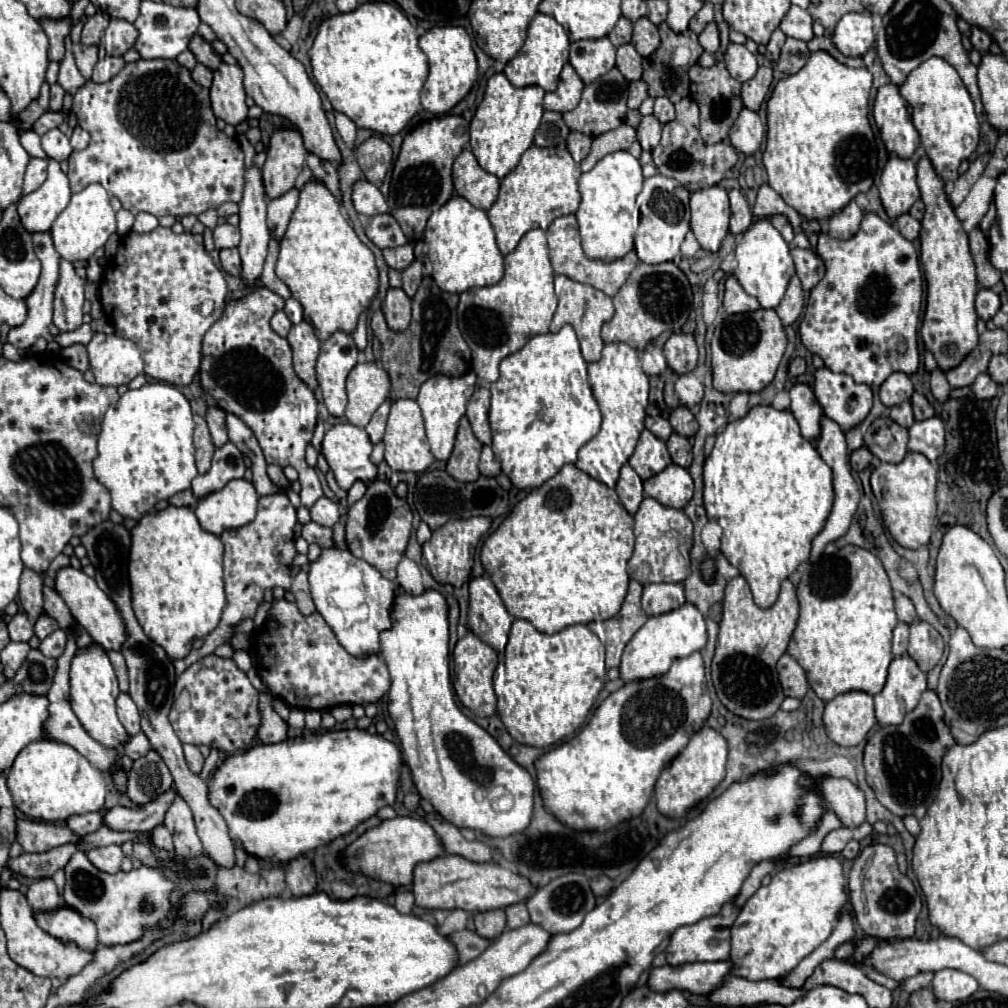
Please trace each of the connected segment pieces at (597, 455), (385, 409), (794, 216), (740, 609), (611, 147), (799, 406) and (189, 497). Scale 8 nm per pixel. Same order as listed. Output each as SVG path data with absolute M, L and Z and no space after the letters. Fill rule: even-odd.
M614 342L604 346L602 358L598 362L588 364L588 382L602 412L602 428L588 444L580 448L576 466L594 480L614 488L620 468L632 456L636 442L645 429L646 404L650 390L649 377L640 366L636 350L624 342Z
M386 400L372 416L372 420L368 422L366 426L366 434L370 436L370 442L372 444L378 444L382 442L382 436L384 436L384 426L386 426L386 418L388 418L388 412L390 412L390 400Z
M762 184L762 188L758 190L758 200L756 200L756 206L754 206L754 216L756 216L756 218L772 218L772 216L776 216L776 214L786 216L796 232L802 230L804 218L802 218L794 208L790 208L790 206L780 198L778 192L774 192L768 184Z
M742 576L732 578L724 592L724 612L720 620L716 652L712 658L712 682L720 702L740 718L764 720L776 714L786 698L776 672L778 658L786 652L790 634L798 618L796 588L790 580L784 580L780 596L772 608L758 608L752 600L750 586Z
M622 124L616 130L610 130L610 132L604 132L604 134L596 136L594 142L592 142L590 154L580 164L582 172L592 170L594 164L598 160L602 160L606 154L618 152L618 150L628 150L634 140L636 140L636 130L632 126L628 126L628 124Z
M796 384L790 390L790 398L792 398L790 410L792 410L796 422L800 424L802 436L808 442L818 440L818 436L822 432L822 426L820 426L822 408L820 408L820 404L818 404L812 388L810 386L804 386L804 384Z
M190 489L174 495L169 500L169 503L171 505L174 505L177 507L193 506L195 504L195 502L197 502L197 499L195 499L195 497Z

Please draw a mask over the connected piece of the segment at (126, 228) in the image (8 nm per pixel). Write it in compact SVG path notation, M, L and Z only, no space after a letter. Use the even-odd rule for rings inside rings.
M122 208L122 210L116 212L116 220L118 220L118 234L124 236L124 234L130 232L130 228L134 224L134 214L130 214L128 210Z

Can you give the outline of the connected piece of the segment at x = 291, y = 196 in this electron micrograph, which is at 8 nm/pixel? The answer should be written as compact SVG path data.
M292 188L284 196L268 202L268 230L274 240L280 240L284 236L296 204L298 204L298 190L296 188Z

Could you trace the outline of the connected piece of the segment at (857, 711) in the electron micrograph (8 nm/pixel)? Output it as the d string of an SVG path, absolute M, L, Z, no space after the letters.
M866 692L840 694L824 708L828 738L840 746L858 746L874 726L874 702Z

